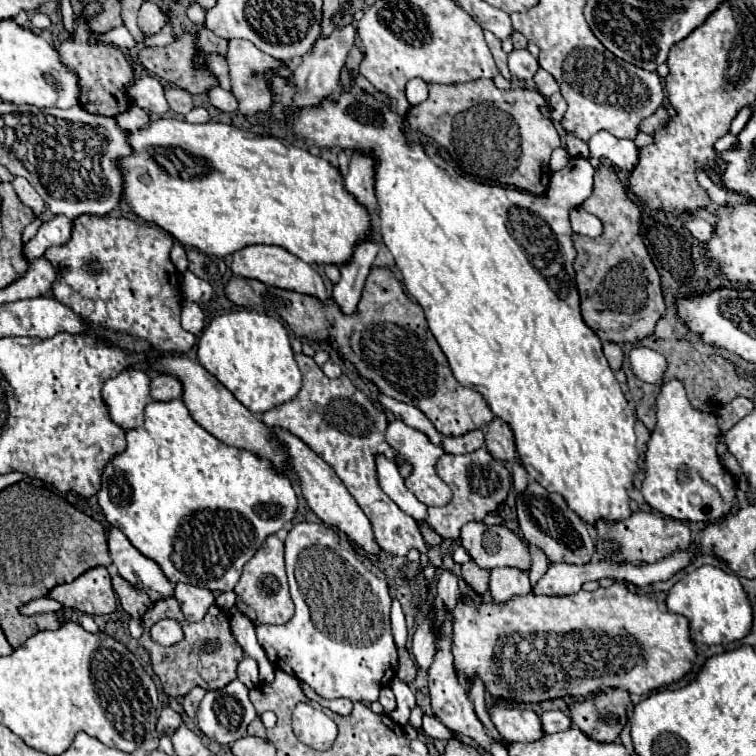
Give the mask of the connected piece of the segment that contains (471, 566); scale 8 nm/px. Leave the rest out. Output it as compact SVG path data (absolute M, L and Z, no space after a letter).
M467 561L465 565L461 565L461 577L465 579L465 583L477 593L477 595L485 595L489 589L489 571L477 567L477 563Z

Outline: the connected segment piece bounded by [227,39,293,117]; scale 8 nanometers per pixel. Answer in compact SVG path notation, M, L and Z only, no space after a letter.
M231 39L229 41L227 63L229 63L229 75L231 75L231 93L235 95L235 99L239 103L239 113L243 117L267 113L271 109L273 93L269 87L267 73L277 73L283 79L291 79L291 75L293 75L293 71L287 65L283 65L281 61L277 61L271 55L265 55L263 51L259 51L253 43L249 43L245 39Z

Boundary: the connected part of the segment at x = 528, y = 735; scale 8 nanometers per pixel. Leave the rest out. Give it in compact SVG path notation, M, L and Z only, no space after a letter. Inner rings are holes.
M495 703L495 705L487 707L487 713L507 743L537 741L545 735L541 731L539 715L531 709Z

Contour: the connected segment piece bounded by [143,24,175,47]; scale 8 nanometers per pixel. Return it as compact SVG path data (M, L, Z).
M166 24L163 29L149 37L145 37L143 44L147 47L165 46L172 43L175 40L172 26Z

